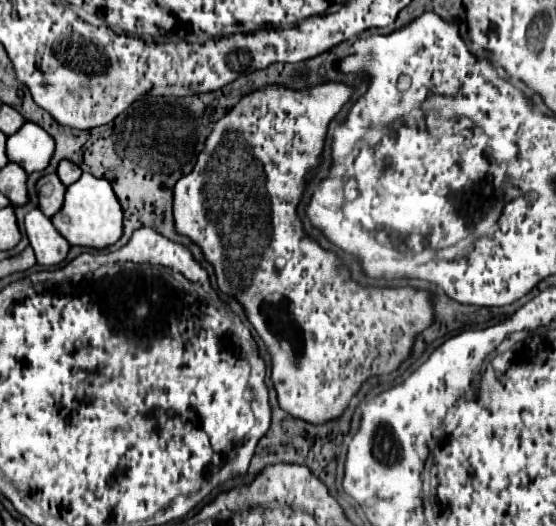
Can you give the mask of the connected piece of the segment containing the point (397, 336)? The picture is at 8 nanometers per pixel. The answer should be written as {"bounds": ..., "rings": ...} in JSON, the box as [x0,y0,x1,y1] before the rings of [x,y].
{"bounds":[174,83,432,423],"rings":[[[326,83],[326,85],[318,85],[314,89],[308,89],[308,91],[290,91],[284,87],[264,87],[264,89],[258,89],[250,95],[246,95],[232,111],[228,111],[214,125],[210,137],[206,139],[204,151],[198,155],[198,161],[196,161],[192,173],[182,177],[174,187],[176,231],[182,235],[188,235],[194,243],[198,243],[202,247],[206,261],[210,261],[216,269],[220,291],[234,295],[244,305],[244,309],[248,313],[248,321],[254,325],[258,335],[268,345],[270,355],[272,355],[272,381],[274,381],[274,389],[278,393],[280,407],[284,411],[288,411],[290,415],[304,419],[304,421],[310,421],[310,423],[324,423],[328,419],[340,417],[342,411],[348,407],[350,399],[360,389],[360,385],[370,375],[392,373],[410,355],[416,333],[424,331],[432,323],[432,305],[430,305],[430,295],[426,291],[414,291],[412,287],[384,287],[384,289],[380,289],[380,287],[362,287],[362,285],[354,283],[350,279],[348,271],[340,267],[340,261],[336,259],[334,253],[324,251],[318,243],[314,243],[312,239],[306,237],[302,223],[296,215],[296,205],[302,197],[304,181],[306,181],[310,169],[314,169],[318,165],[318,157],[320,157],[322,147],[324,147],[324,135],[326,135],[328,123],[342,109],[342,105],[350,99],[350,95],[352,95],[352,91],[340,83]]]}

